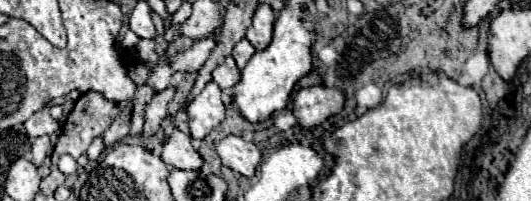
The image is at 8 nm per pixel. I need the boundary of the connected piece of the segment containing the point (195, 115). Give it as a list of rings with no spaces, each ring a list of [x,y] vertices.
[[[209,82],[205,90],[187,106],[189,128],[193,138],[205,138],[225,118],[225,106],[221,100],[221,88]]]

